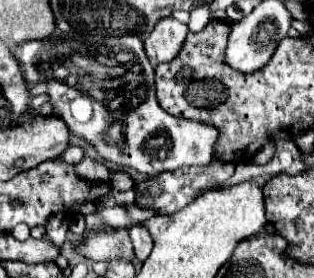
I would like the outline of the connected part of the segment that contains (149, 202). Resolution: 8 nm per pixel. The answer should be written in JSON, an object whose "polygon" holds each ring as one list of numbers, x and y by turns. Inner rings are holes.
{"polygon":[[213,163,209,167,181,167,173,173,171,171,159,173,157,177,135,185,135,193,137,193,135,205,141,209,153,209,159,215,175,213,175,211,183,209,187,203,191,203,201,191,217,185,221,181,221,171,223,171,223,167,219,167,219,163]]}

